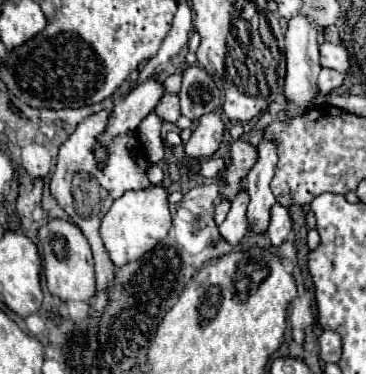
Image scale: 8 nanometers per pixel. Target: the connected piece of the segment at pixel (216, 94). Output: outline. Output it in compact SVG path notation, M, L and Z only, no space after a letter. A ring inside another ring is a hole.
M189 66L183 72L183 86L179 90L181 114L197 120L203 114L215 112L221 106L221 88L201 66Z

